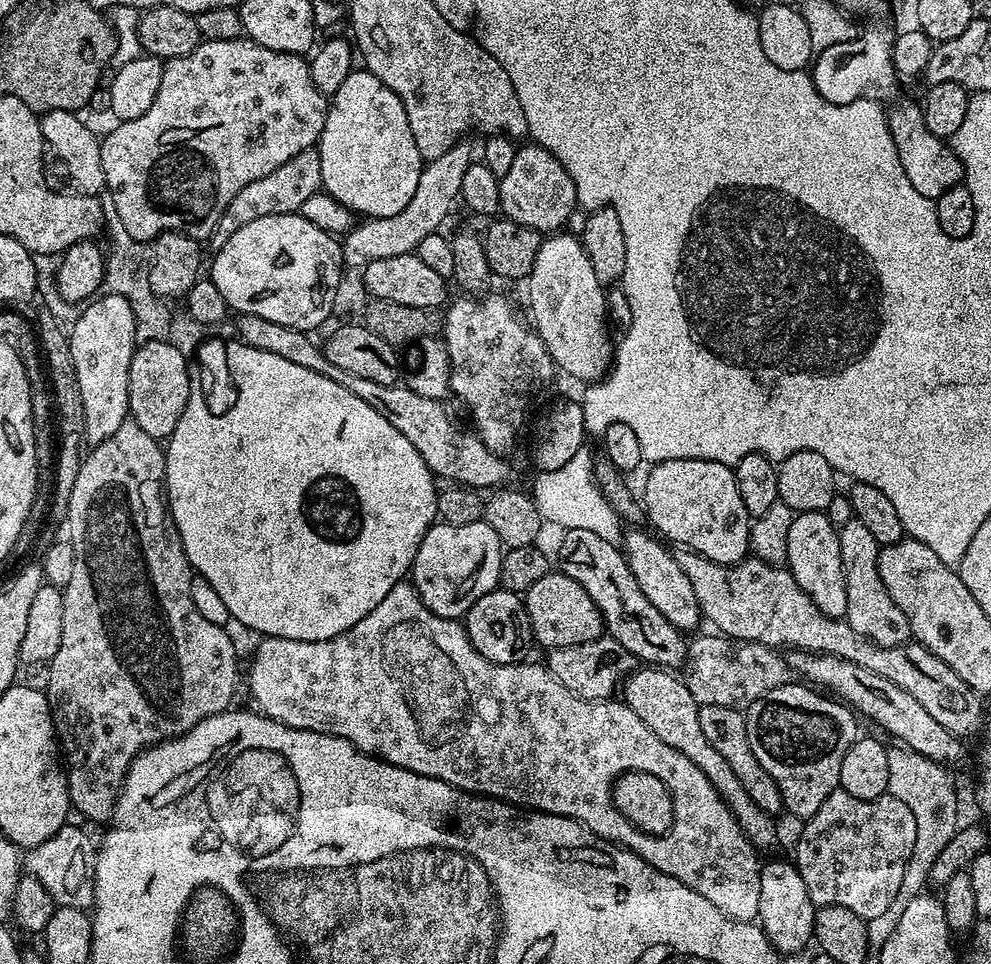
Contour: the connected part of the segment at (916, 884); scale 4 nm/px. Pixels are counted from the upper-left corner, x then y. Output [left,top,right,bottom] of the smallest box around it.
[867,746,962,946]

